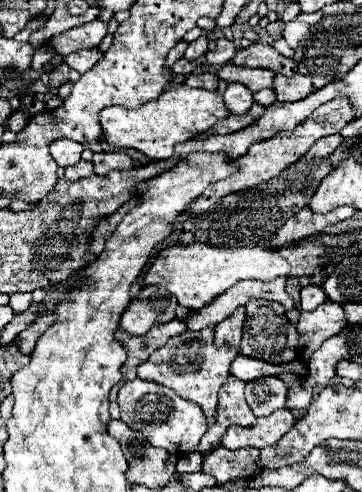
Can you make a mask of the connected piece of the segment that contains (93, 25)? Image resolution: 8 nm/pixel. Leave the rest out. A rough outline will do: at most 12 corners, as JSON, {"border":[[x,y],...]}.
{"border":[[93,20],[53,36],[47,44],[61,56],[97,48],[107,22]]}

